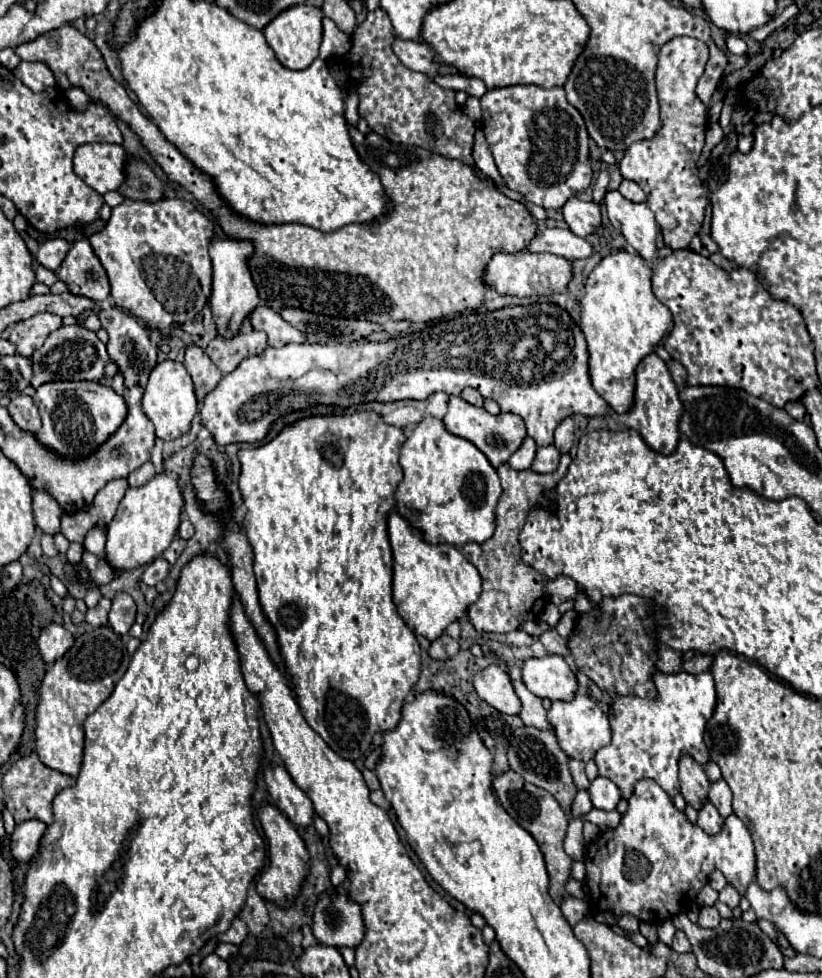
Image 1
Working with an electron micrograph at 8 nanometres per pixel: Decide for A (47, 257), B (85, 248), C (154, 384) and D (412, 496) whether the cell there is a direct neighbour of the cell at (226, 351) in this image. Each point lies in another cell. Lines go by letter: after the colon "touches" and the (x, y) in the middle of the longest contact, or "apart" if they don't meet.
A: apart
B: apart
C: apart
D: apart

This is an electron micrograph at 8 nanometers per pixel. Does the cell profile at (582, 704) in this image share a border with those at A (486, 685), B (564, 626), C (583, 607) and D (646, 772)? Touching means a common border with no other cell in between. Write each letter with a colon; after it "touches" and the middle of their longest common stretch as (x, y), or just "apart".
A: apart
B: apart
C: apart
D: touches (610, 732)

